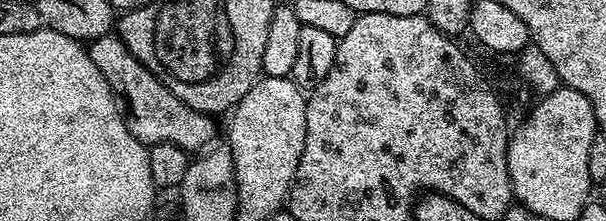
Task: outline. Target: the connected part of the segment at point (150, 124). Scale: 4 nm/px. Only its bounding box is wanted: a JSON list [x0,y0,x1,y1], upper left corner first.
[87,33,214,152]

